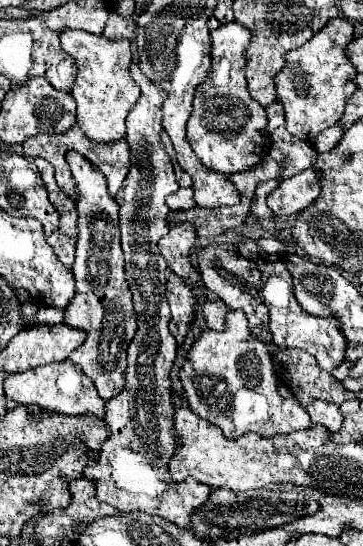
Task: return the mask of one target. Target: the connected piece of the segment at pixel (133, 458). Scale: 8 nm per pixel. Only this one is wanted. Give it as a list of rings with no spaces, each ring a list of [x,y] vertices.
[[[137,61],[131,63],[131,77],[141,89],[137,105],[127,117],[127,141],[131,149],[131,171],[127,173],[123,187],[115,195],[119,203],[119,227],[121,227],[121,247],[125,253],[125,275],[129,289],[133,293],[133,307],[137,313],[137,333],[127,349],[127,369],[125,385],[119,395],[107,401],[105,425],[109,437],[101,447],[99,463],[87,465],[85,479],[95,481],[95,497],[99,501],[113,505],[119,511],[145,511],[159,515],[179,527],[189,525],[189,513],[199,507],[211,487],[197,481],[173,481],[167,469],[169,457],[175,453],[177,437],[173,431],[173,411],[171,401],[171,381],[169,373],[175,359],[177,339],[169,331],[169,305],[165,297],[167,265],[157,249],[157,241],[167,235],[169,223],[165,197],[179,189],[173,173],[169,155],[159,139],[161,133],[161,105],[167,93],[155,87],[141,71]]]

